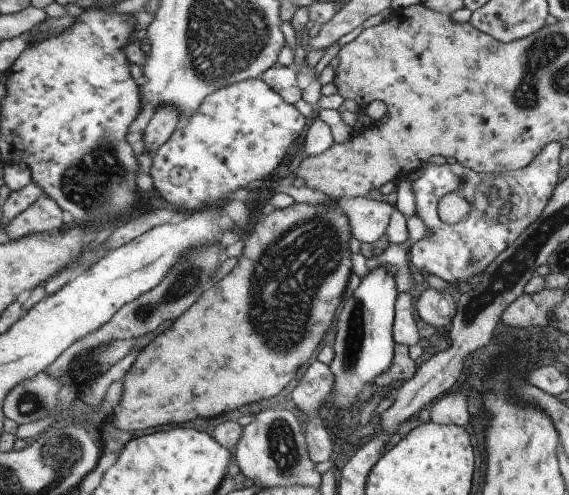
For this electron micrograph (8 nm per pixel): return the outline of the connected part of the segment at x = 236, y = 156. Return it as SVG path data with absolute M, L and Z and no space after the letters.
M252 78L226 86L208 96L196 116L184 116L172 140L152 154L154 188L168 204L180 206L182 214L212 208L212 200L218 202L254 180L272 176L304 128L306 118L298 106L286 102L266 80Z

